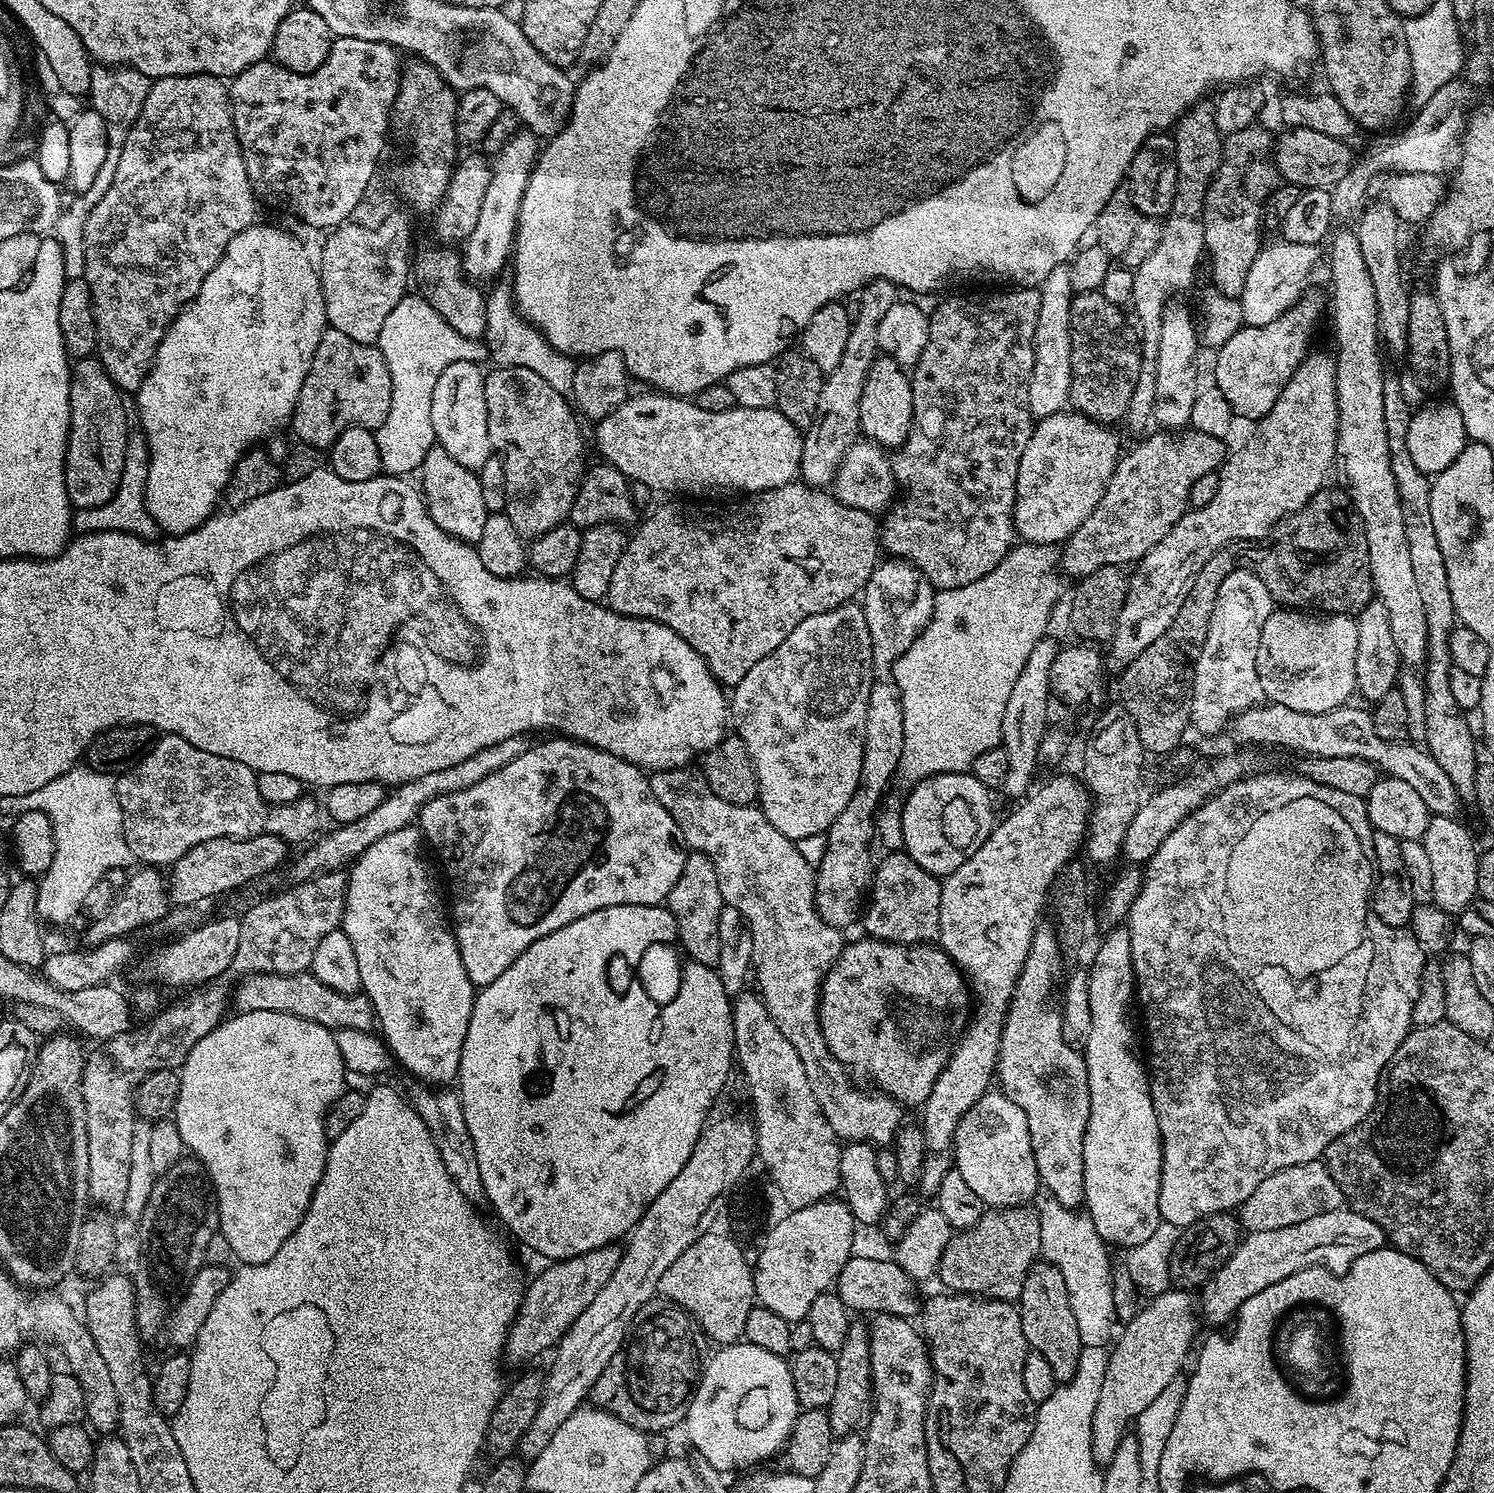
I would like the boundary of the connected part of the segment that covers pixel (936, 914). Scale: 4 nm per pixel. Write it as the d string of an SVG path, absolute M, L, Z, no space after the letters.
M903 850L884 857L874 870L870 906L864 918L865 932L871 939L898 944L933 943L940 937L942 882L914 862Z

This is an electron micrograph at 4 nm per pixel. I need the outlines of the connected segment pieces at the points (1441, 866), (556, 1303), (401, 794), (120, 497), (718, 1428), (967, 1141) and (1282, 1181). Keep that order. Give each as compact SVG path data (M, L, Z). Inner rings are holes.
M1432 816L1422 839L1426 855L1430 858L1430 871L1434 873L1432 904L1449 914L1466 910L1478 896L1478 847L1472 841L1467 826L1458 821L1456 816Z
M607 1244L598 1250L590 1250L581 1256L553 1260L532 1281L527 1281L522 1292L520 1308L511 1328L508 1329L506 1360L512 1364L524 1364L544 1351L555 1349L560 1339L578 1322L582 1310L594 1302L594 1297L610 1282L610 1274L620 1261L621 1249L616 1244Z
M511 736L506 738L506 742L498 742L494 746L486 746L478 750L478 754L466 758L466 762L458 762L458 766L450 766L447 770L436 770L434 774L424 774L417 780L395 785L385 795L381 805L376 806L370 814L359 818L353 824L333 827L333 832L326 833L325 831L319 839L309 843L303 849L305 852L296 861L293 859L287 865L289 881L292 884L301 884L320 876L323 872L332 872L349 865L371 844L378 842L378 838L384 838L386 834L394 834L394 830L409 827L419 817L420 807L426 802L442 794L454 794L458 790L466 790L466 786L474 786L474 782L482 782L486 774L494 774L494 770L500 770L502 766L506 766L506 762L514 762L514 758L518 758L518 754L525 752L528 747L530 747L529 741L524 736Z
M129 435L122 478L114 498L110 498L110 502L106 502L102 506L77 509L73 513L73 529L80 534L125 532L143 540L155 541L161 535L161 531L144 504L144 491L146 490L146 478L148 477L148 458L149 454L143 435Z
M737 1342L735 1344L723 1345L712 1356L712 1361L705 1363L702 1368L702 1375L692 1393L692 1400L688 1403L688 1415L686 1417L686 1429L688 1428L688 1440L696 1447L696 1456L705 1460L710 1466L714 1466L722 1474L728 1474L731 1468L748 1468L751 1464L756 1464L759 1460L768 1460L772 1455L779 1453L788 1442L788 1436L792 1433L792 1428L796 1424L796 1418L802 1409L798 1398L794 1394L794 1378L789 1361L785 1357L770 1354L768 1350L762 1350L762 1346L754 1346L747 1342Z
M1003 1091L985 1092L976 1103L974 1116L961 1120L952 1154L956 1171L989 1209L1019 1208L1032 1202L1036 1191L1041 1191L1026 1114L1022 1114L1022 1106L1015 1104Z
M1323 1159L1311 1160L1270 1174L1270 1178L1266 1178L1266 1182L1262 1182L1262 1186L1258 1186L1258 1190L1254 1190L1254 1194L1250 1194L1250 1198L1240 1205L1238 1219L1248 1232L1282 1230L1282 1226L1306 1222L1306 1218L1326 1214L1341 1207L1341 1204L1338 1182L1330 1178L1330 1170L1324 1165Z

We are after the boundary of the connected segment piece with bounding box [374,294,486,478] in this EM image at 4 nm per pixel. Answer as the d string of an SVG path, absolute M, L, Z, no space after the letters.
M405 294L398 306L390 310L386 322L382 322L378 347L382 358L386 358L392 383L390 414L386 414L386 422L374 432L378 453L387 475L408 478L419 469L429 449L436 444L434 426L430 422L430 398L434 398L438 374L454 362L483 361L486 349L483 343L454 330L454 326L447 324L438 310L431 308L419 294Z

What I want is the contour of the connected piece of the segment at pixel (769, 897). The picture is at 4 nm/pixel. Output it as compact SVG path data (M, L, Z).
M691 767L683 768L666 768L662 772L652 772L650 783L654 798L658 798L658 802L668 811L674 818L674 822L680 831L681 841L691 851L701 852L706 854L714 862L714 870L717 871L718 889L721 890L721 898L725 905L734 907L741 912L742 918L748 925L749 932L753 936L753 958L752 968L754 969L754 980L756 976L755 987L758 989L760 996L768 1006L770 1018L774 1018L774 1026L778 1026L778 1030L782 1030L782 1034L788 1037L788 1040L794 1046L794 1050L798 1050L798 1058L802 1058L802 1062L806 1066L806 1078L810 1078L810 1090L814 1090L814 1098L818 1102L818 1106L822 1110L822 1114L826 1118L826 1122L830 1122L830 1126L834 1130L834 1134L840 1137L844 1142L867 1142L873 1146L888 1146L895 1141L898 1133L902 1128L902 1119L900 1120L901 1105L887 1095L879 1094L880 1096L859 1096L854 1089L848 1085L848 1076L845 1065L840 1064L830 1054L830 1050L824 1041L824 1035L820 1032L820 1013L818 1005L820 1002L820 985L824 983L824 973L836 963L836 959L840 957L842 949L845 947L846 940L840 937L841 929L825 922L820 913L816 910L816 873L814 865L806 862L799 853L797 845L790 838L786 838L782 834L778 834L778 830L774 830L774 826L770 826L770 822L760 811L759 807L742 805L732 805L730 802L723 801L708 789L704 782L703 775L692 773Z

